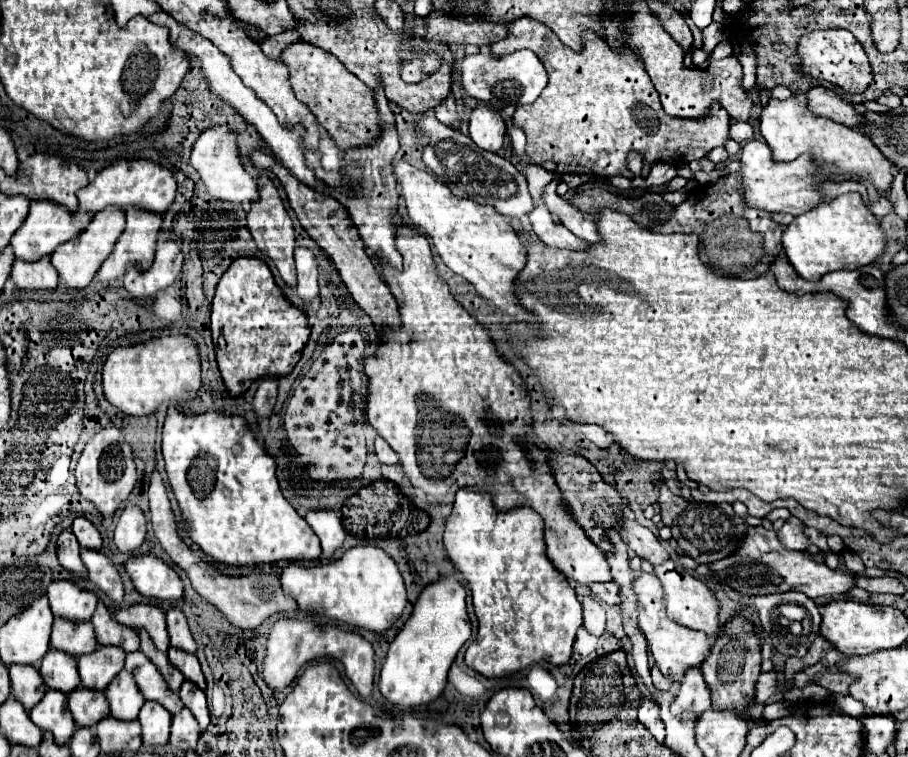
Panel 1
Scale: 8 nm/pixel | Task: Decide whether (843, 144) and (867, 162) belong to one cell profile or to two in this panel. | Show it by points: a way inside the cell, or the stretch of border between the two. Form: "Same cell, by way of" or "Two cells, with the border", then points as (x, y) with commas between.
Same cell, by way of (857, 154)

